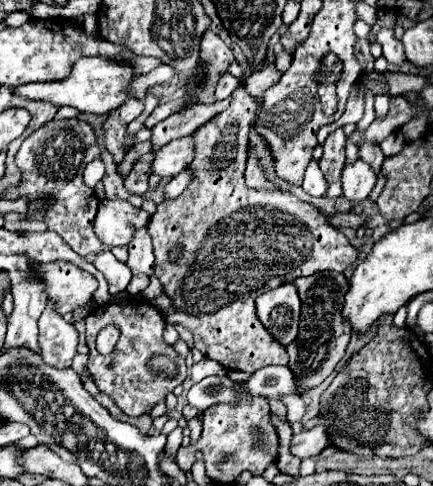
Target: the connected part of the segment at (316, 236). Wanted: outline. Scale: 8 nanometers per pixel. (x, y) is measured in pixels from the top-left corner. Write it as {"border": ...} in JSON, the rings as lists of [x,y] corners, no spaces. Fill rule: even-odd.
{"border":[[[243,88],[233,92],[231,106],[201,126],[195,138],[195,158],[191,162],[193,180],[175,200],[163,200],[157,204],[157,212],[151,216],[147,226],[153,248],[155,248],[155,276],[171,298],[173,306],[165,314],[165,322],[185,326],[207,358],[217,360],[227,370],[255,372],[267,364],[287,364],[287,350],[263,328],[255,316],[255,298],[281,284],[293,282],[299,276],[309,276],[321,270],[347,270],[359,256],[359,250],[347,240],[347,236],[329,226],[319,212],[309,204],[301,202],[289,192],[259,192],[247,188],[243,182],[247,148],[249,148],[249,126],[255,118],[255,98]],[[183,244],[183,256],[177,262],[167,260],[169,246]]]}

